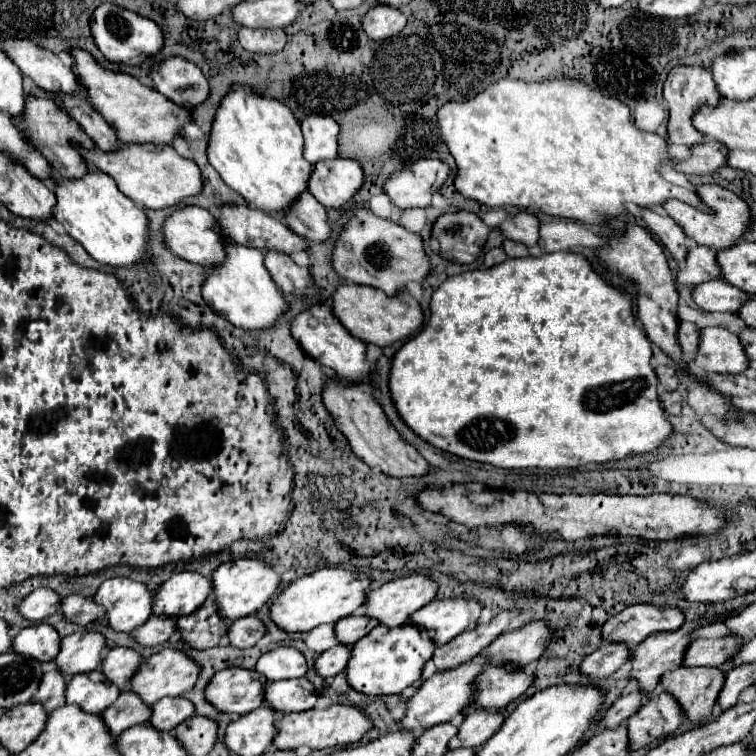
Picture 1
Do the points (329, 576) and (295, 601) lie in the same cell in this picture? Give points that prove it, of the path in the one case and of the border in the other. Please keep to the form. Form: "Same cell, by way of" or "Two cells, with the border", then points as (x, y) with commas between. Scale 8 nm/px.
Same cell, by way of (311, 585)

